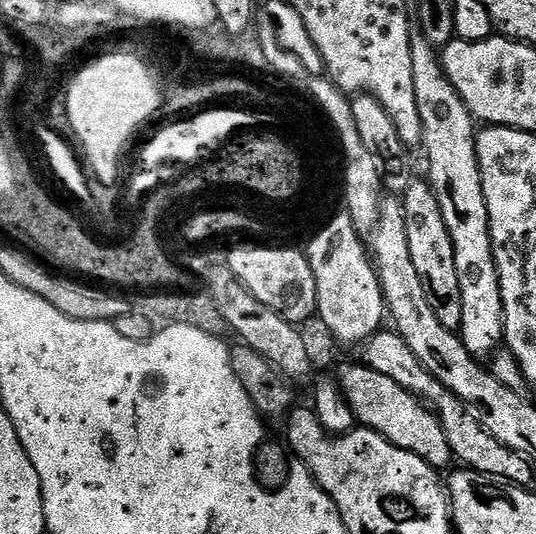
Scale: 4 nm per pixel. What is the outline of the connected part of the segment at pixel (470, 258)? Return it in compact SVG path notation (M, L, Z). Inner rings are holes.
M419 32L412 34L410 64L414 72L414 96L418 104L418 116L422 120L424 133L422 151L428 157L426 181L432 186L434 196L438 196L438 208L442 212L442 220L446 220L446 232L450 232L450 240L454 240L454 264L458 267L458 288L462 288L462 320L458 333L466 352L470 352L477 360L488 360L501 349L504 340L504 313L498 268L494 264L490 216L486 212L486 196L482 192L482 176L476 159L478 130L472 113L466 108L442 68L437 47L431 46Z

